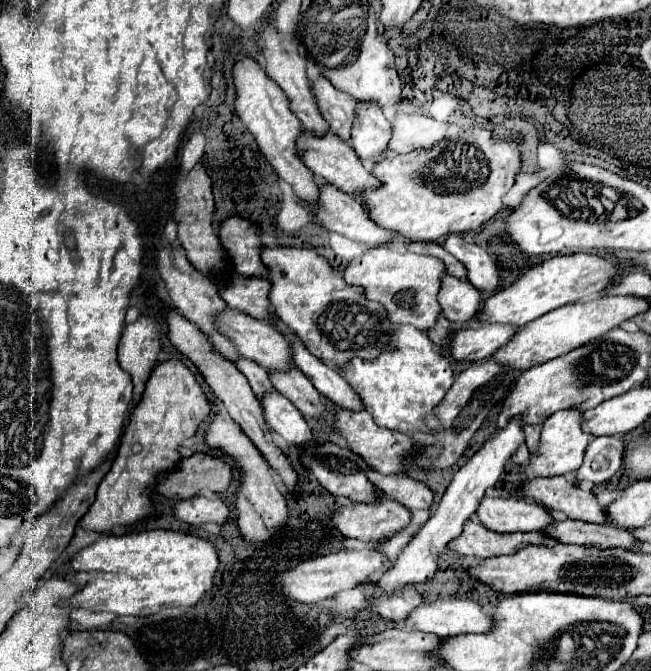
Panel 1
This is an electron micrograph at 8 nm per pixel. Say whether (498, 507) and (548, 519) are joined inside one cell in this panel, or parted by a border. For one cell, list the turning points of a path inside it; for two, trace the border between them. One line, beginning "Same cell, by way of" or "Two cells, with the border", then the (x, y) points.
Same cell, by way of (536, 511)

